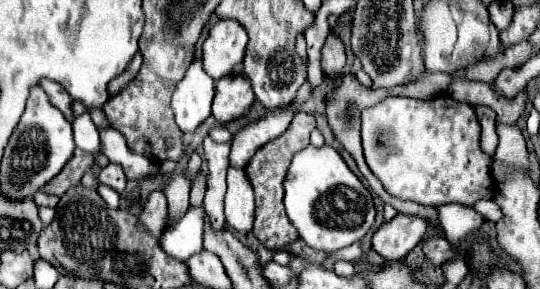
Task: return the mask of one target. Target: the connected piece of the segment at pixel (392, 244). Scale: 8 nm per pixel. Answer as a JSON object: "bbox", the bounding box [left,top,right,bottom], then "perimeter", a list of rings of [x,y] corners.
{"bbox":[373,213,427,259],"perimeter":[[[399,213],[373,235],[373,251],[383,259],[403,259],[427,233],[427,223],[415,215]]]}

